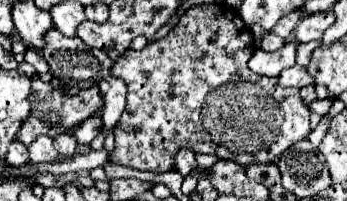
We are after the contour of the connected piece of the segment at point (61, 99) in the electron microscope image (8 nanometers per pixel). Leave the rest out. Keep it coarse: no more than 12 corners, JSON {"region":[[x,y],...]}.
{"region":[[32,77],[30,117],[16,139],[56,137],[102,109],[98,87]]}

